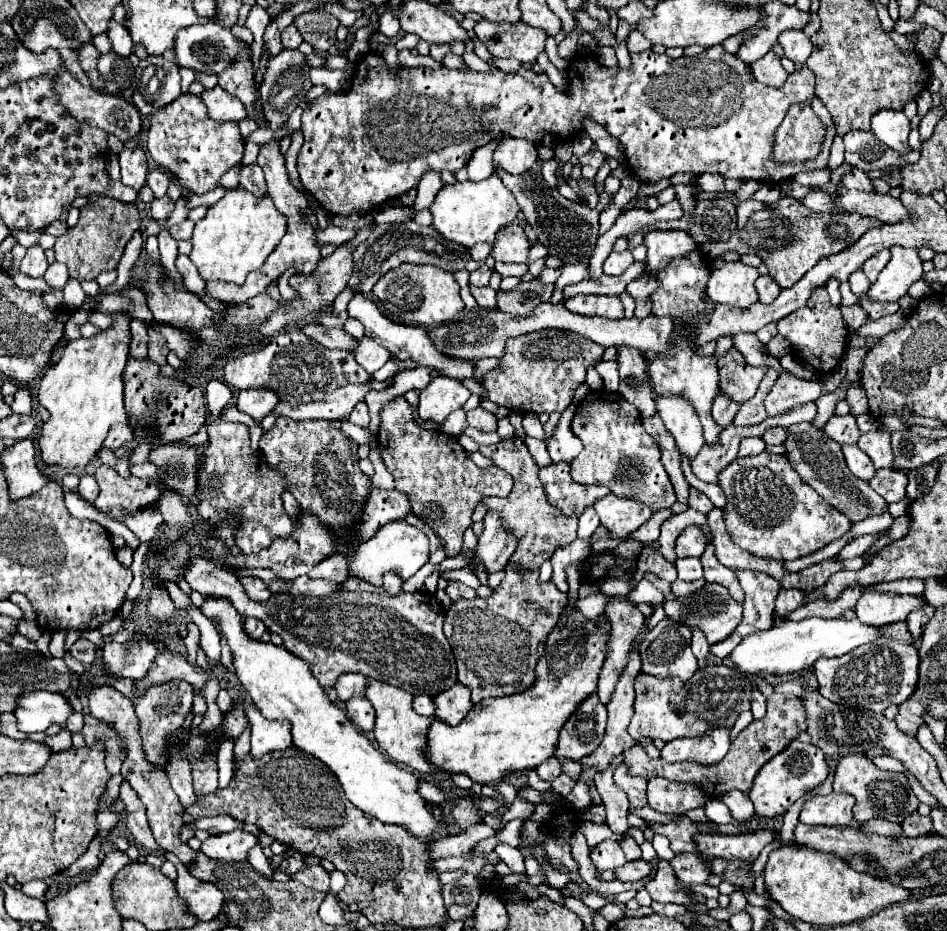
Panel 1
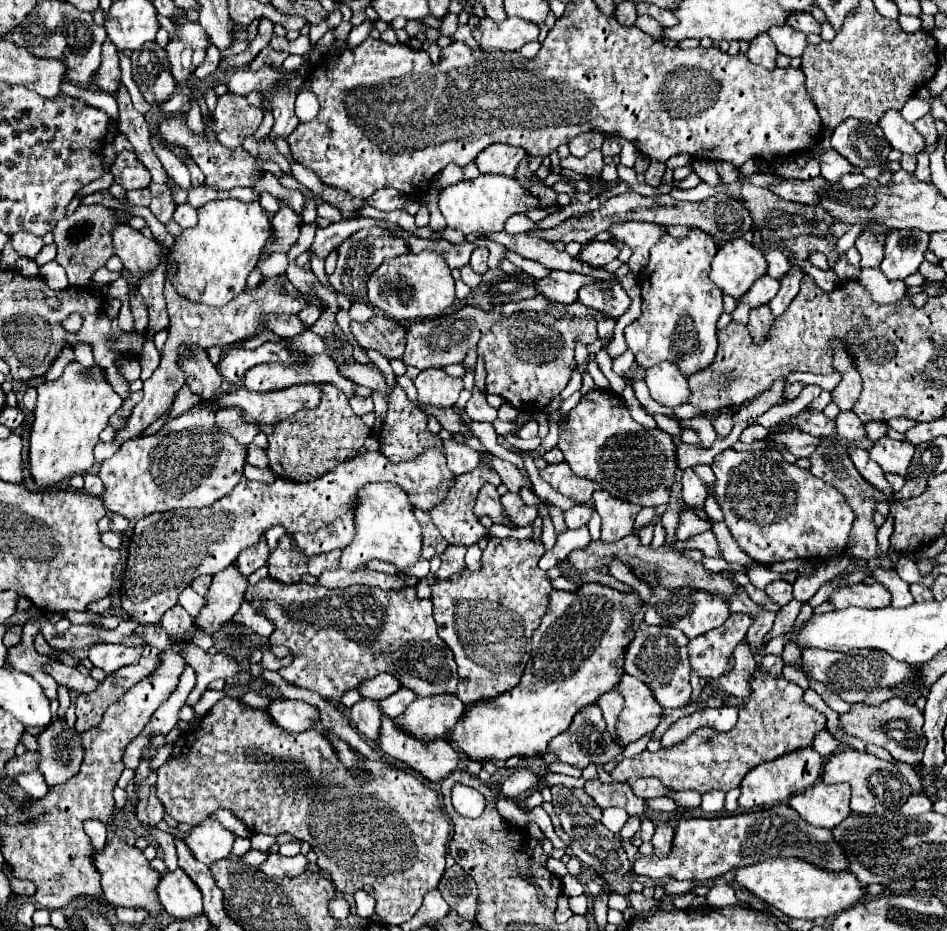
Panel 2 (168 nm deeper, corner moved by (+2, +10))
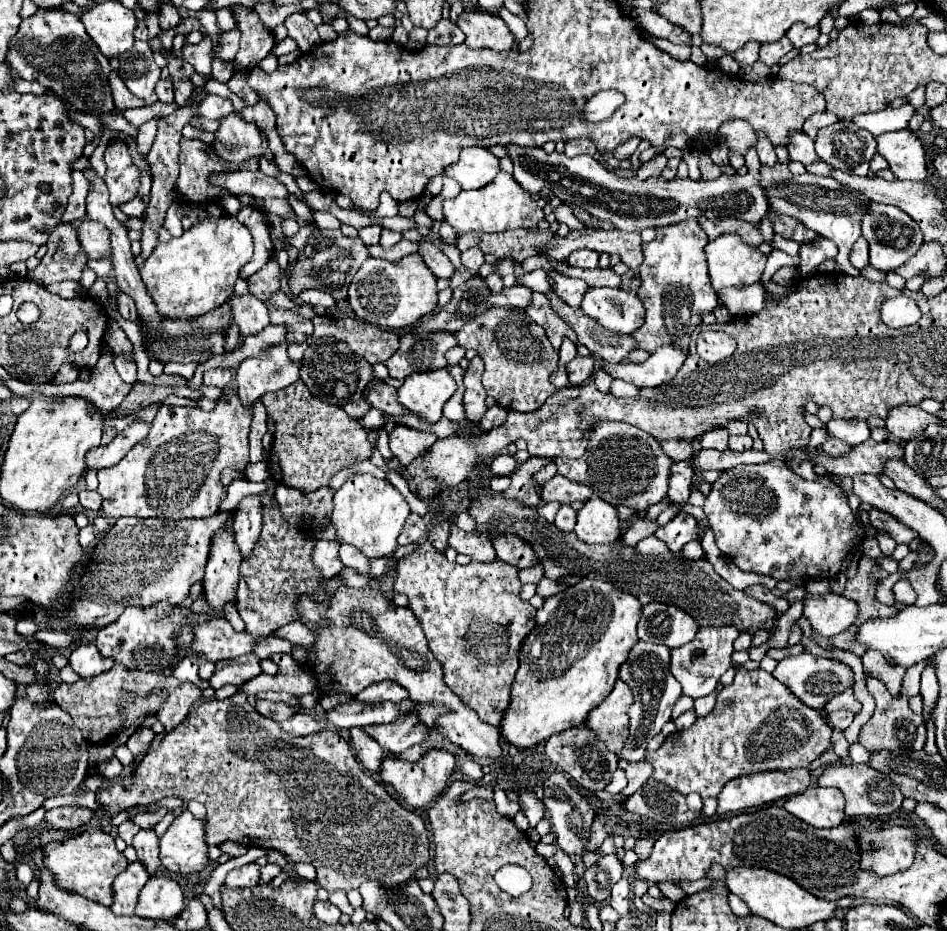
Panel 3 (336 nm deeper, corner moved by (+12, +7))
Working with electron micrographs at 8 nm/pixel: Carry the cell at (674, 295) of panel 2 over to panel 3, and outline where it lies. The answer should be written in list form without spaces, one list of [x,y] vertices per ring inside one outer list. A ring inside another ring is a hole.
[[[697,219],[659,227],[657,237],[643,245],[645,259],[639,267],[641,285],[637,295],[645,307],[645,321],[637,333],[631,333],[637,349],[655,353],[663,345],[675,345],[677,349],[687,351],[689,335],[701,323],[701,317],[705,313],[713,313],[713,309],[719,305],[719,297],[707,279],[705,245],[707,235],[697,225]]]

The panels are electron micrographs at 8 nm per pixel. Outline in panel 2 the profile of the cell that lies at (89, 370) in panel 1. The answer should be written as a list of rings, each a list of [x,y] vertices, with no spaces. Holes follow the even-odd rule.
[[[79,362],[69,364],[59,380],[37,386],[37,392],[35,420],[29,432],[29,472],[37,490],[43,492],[57,488],[65,478],[85,474],[95,464],[93,448],[109,424],[109,416],[121,408],[123,398],[113,392],[99,366],[83,370]]]

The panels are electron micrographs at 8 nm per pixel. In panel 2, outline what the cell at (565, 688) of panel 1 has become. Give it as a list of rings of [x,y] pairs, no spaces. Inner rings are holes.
[[[581,584],[575,592],[553,590],[553,592],[549,594],[549,608],[547,608],[547,614],[543,616],[541,626],[539,626],[539,628],[533,632],[533,636],[531,636],[533,650],[531,650],[531,658],[529,658],[529,662],[527,662],[527,666],[525,666],[525,672],[523,672],[521,682],[515,686],[515,690],[511,690],[511,692],[507,692],[507,694],[501,694],[501,696],[497,696],[497,698],[493,698],[493,700],[489,700],[489,702],[471,704],[469,710],[465,710],[465,714],[459,718],[459,722],[457,722],[455,728],[451,730],[451,734],[449,734],[451,742],[453,742],[461,752],[465,752],[471,760],[475,760],[475,762],[489,762],[489,760],[493,760],[495,764],[503,764],[505,760],[509,760],[511,756],[517,756],[517,754],[519,754],[519,756],[541,756],[541,754],[547,750],[549,740],[555,738],[557,734],[565,732],[565,730],[571,726],[573,716],[575,716],[581,708],[591,706],[591,704],[597,704],[597,700],[599,700],[601,694],[613,690],[613,688],[619,684],[619,678],[623,676],[623,658],[625,658],[625,650],[627,650],[627,646],[633,642],[633,638],[635,638],[635,632],[629,632],[627,628],[633,624],[633,616],[639,612],[639,608],[641,608],[641,598],[639,598],[637,592],[627,592],[627,594],[625,594],[625,592],[613,590],[613,588],[603,586],[603,584]]]

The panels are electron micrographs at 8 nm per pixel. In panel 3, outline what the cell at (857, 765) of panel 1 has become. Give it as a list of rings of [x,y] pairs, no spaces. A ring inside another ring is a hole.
[[[841,761],[827,765],[823,775],[819,777],[821,787],[837,787],[845,795],[845,815],[847,819],[881,819],[897,813],[901,809],[903,795],[899,787],[887,777],[885,773],[879,773],[877,769],[871,769],[865,763],[853,763],[853,765],[843,765]]]

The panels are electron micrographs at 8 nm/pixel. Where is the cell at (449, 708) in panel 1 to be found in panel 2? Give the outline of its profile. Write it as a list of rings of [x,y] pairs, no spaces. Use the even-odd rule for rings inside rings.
[[[445,694],[445,698],[415,698],[401,716],[393,718],[395,726],[407,734],[411,734],[413,738],[421,740],[421,742],[431,742],[435,738],[447,740],[447,732],[455,726],[455,722],[461,718],[465,706],[463,702],[453,696],[453,694]]]

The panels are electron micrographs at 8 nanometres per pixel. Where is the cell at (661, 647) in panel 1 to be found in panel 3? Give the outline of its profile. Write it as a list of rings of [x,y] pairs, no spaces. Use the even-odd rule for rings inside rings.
[[[637,641],[627,661],[621,665],[619,679],[631,687],[635,703],[629,709],[631,733],[629,739],[625,741],[625,747],[619,753],[619,759],[641,761],[651,737],[657,735],[667,721],[671,721],[673,705],[681,697],[681,685],[679,681],[675,681],[669,667],[671,667],[671,649],[663,643],[647,643],[647,641]]]

